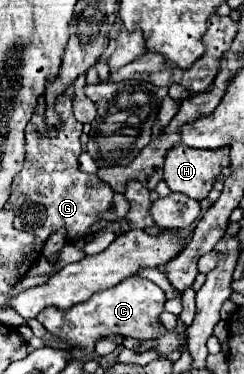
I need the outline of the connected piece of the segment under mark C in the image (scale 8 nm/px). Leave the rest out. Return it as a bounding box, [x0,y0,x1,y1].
[37,276,167,352]

